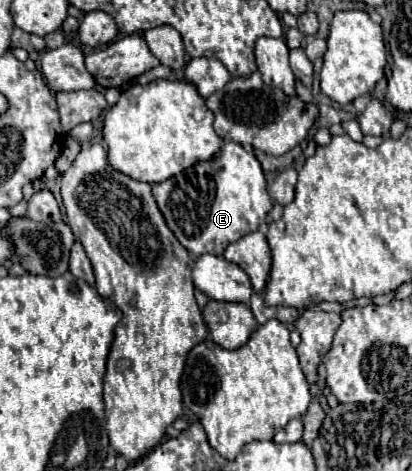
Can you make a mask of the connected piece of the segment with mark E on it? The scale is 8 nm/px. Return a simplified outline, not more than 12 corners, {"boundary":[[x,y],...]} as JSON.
{"boundary":[[233,141],[155,183],[177,241],[223,255],[273,207]]}

